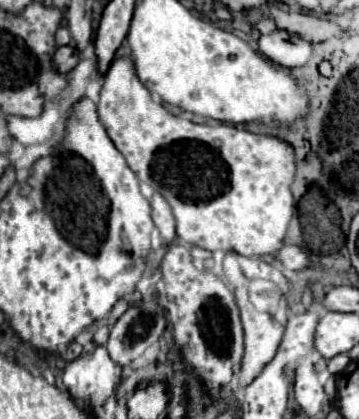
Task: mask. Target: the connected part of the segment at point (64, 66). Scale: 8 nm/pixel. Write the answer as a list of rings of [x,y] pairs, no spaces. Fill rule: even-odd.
[[[71,44],[69,46],[59,46],[55,56],[53,56],[53,62],[55,62],[59,72],[67,74],[67,72],[71,72],[77,66],[79,56],[81,56],[81,52],[75,46],[71,46]]]

